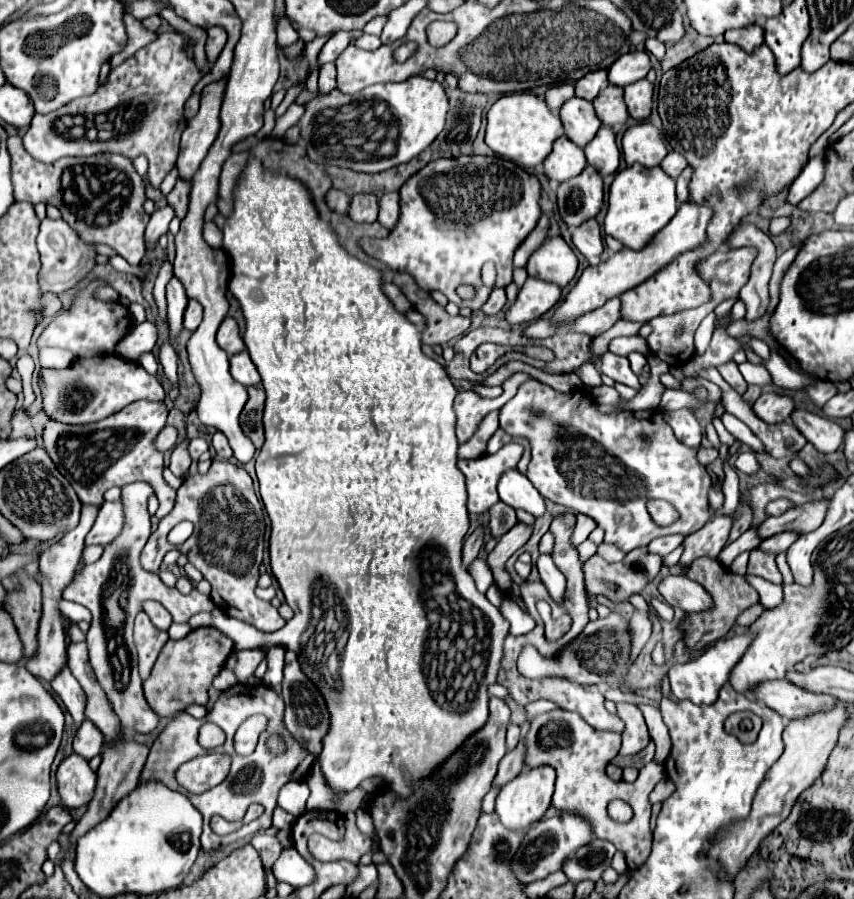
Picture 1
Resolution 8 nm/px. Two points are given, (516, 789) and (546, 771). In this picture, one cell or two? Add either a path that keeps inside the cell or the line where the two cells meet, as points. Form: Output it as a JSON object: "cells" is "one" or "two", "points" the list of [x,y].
{"cells":"one","points":[[546,783]]}

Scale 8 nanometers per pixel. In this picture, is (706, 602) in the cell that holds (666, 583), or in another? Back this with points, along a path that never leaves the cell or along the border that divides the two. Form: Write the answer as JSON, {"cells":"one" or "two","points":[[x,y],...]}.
{"cells":"one","points":[[705,599]]}

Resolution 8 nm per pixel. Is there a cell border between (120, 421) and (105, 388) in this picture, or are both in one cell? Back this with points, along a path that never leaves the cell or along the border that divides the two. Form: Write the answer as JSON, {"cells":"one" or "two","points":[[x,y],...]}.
{"cells":"two","points":[[49,419],[58,420],[65,424],[88,424],[105,419],[107,416],[122,410],[131,402],[136,402],[137,400],[163,401]]}

